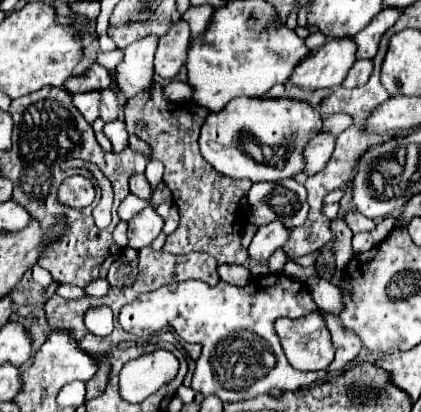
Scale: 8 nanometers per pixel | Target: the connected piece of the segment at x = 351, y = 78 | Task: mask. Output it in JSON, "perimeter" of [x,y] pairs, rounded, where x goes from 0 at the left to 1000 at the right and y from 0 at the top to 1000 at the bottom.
{"perimeter":[[[846,146],[841,160],[831,165],[831,175],[822,180],[812,209],[822,209],[822,214],[865,209],[879,189],[879,170],[884,170],[884,146]]]}

